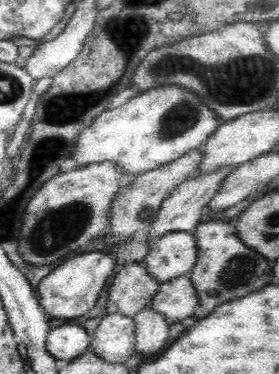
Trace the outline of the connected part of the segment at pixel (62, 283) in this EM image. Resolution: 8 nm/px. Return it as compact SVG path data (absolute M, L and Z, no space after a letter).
M84 252L69 258L47 274L36 288L38 292L39 306L43 312L52 318L68 320L84 316L92 310L103 292L103 287L108 285L114 276L115 256L103 252Z

